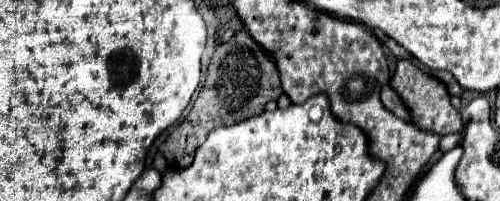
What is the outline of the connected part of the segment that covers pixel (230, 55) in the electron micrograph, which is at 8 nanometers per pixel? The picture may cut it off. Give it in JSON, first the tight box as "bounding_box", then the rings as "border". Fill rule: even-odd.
{"bounding_box":[160,28,282,168],"border":[[[242,28],[232,36],[230,42],[220,44],[216,48],[204,88],[200,90],[190,114],[160,146],[160,152],[164,154],[172,168],[188,168],[196,148],[204,144],[208,132],[212,132],[218,126],[232,126],[254,114],[262,114],[264,106],[270,100],[278,100],[280,94],[282,86],[276,62],[268,52],[262,50],[262,46],[248,34],[248,30]]]}

